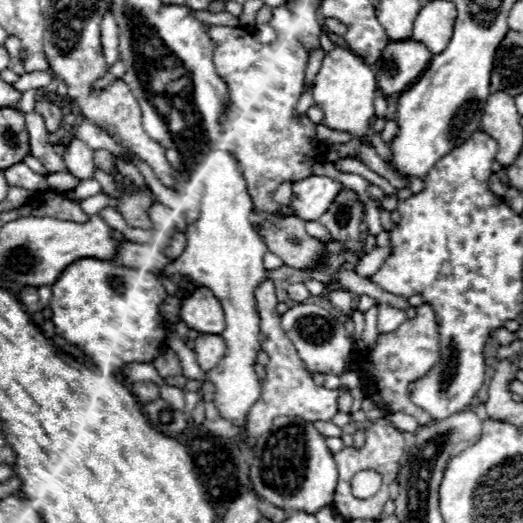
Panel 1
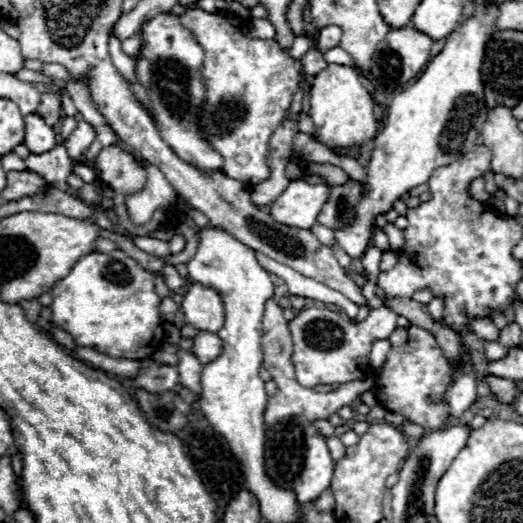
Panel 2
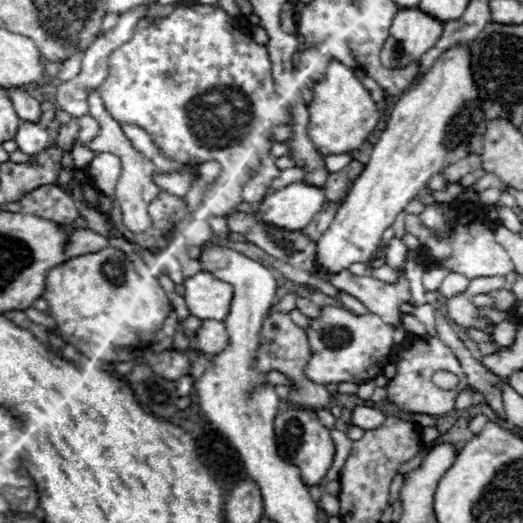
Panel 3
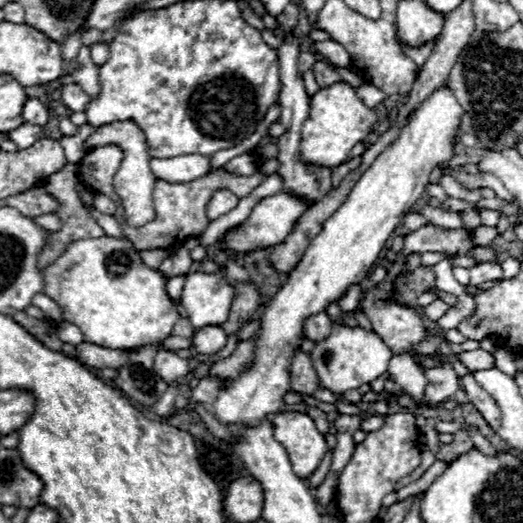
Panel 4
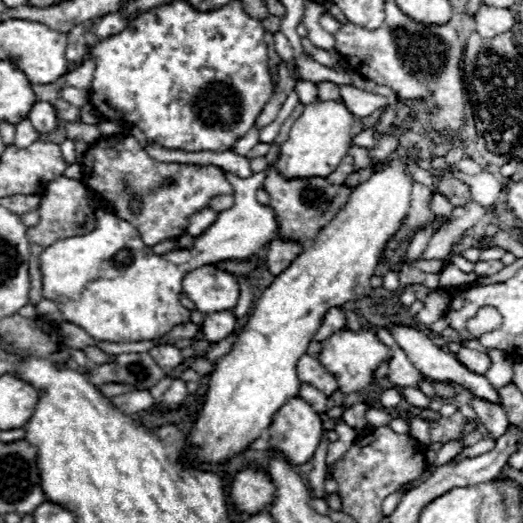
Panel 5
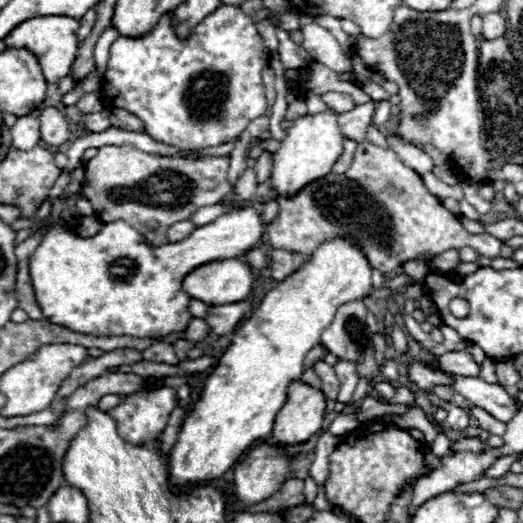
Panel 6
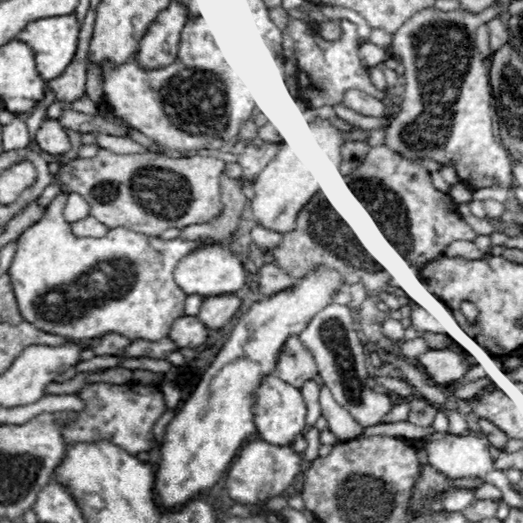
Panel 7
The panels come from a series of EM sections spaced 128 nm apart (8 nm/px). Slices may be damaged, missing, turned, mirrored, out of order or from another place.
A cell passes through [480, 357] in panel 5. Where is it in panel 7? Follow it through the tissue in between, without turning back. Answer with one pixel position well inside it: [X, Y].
[445, 366]

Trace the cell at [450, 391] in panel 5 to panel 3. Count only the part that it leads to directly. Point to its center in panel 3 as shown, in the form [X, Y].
[412, 389]

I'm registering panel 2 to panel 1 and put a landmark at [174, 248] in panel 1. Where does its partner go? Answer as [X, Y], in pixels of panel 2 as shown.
[173, 251]

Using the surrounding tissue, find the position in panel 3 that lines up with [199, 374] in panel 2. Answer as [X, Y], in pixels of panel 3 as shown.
[202, 370]

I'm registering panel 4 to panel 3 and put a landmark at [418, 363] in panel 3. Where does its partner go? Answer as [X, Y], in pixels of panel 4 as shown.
[410, 367]

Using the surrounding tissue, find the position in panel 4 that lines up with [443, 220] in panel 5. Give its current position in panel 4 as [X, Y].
[445, 216]

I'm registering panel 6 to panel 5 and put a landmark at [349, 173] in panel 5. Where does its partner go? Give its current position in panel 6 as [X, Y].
[350, 167]

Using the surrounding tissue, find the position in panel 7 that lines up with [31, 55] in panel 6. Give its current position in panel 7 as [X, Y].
[21, 59]

